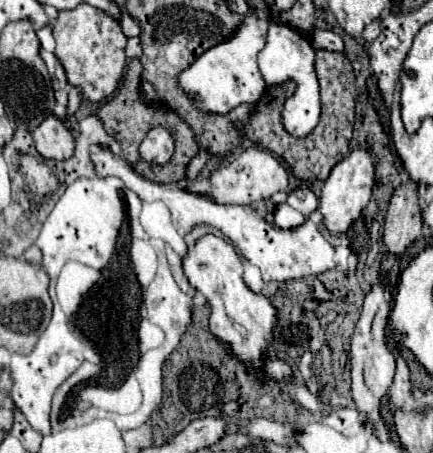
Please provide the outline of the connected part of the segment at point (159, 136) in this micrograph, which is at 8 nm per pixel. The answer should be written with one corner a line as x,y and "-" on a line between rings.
159,126
159,128
149,130
147,138
143,140
141,156
153,164
165,164
173,156
173,148
175,148
173,134
167,128

